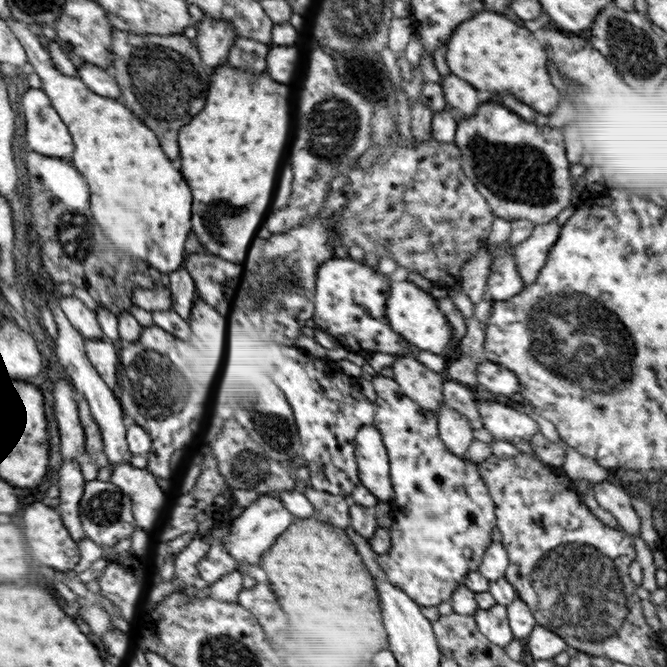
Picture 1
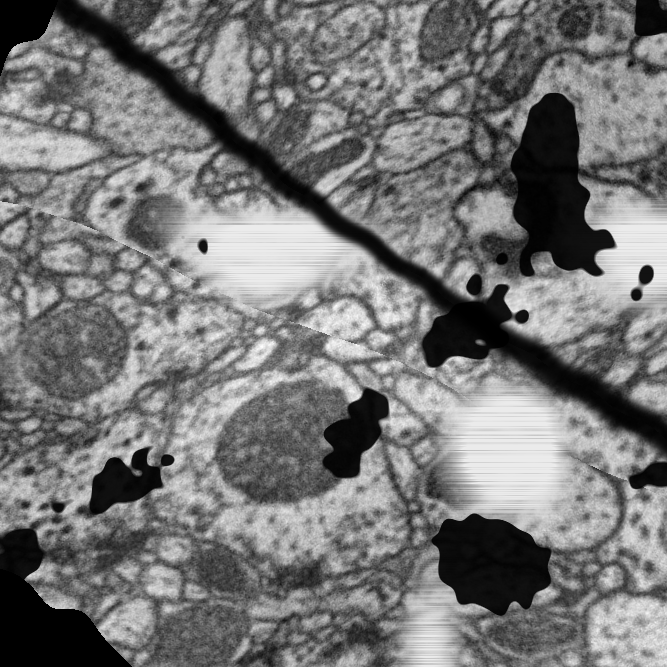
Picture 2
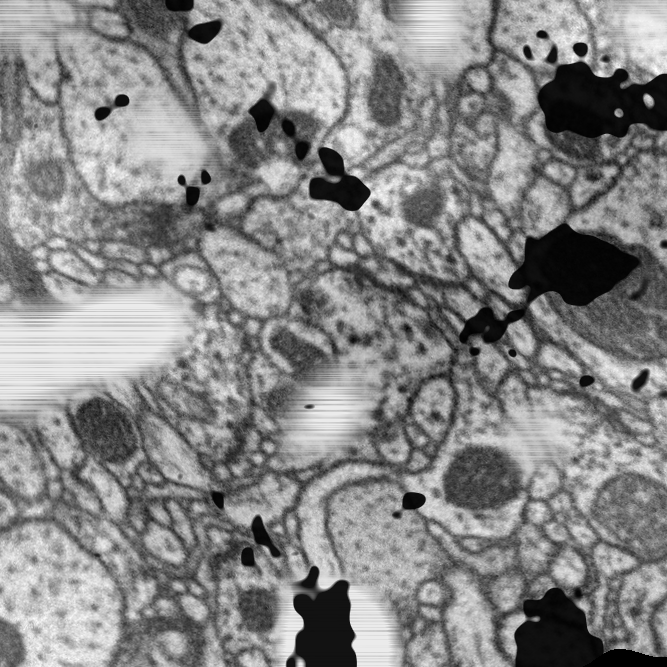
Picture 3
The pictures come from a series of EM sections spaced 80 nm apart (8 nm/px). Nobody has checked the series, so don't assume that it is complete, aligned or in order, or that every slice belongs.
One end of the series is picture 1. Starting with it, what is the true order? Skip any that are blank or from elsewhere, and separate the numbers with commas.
1, 2, 3

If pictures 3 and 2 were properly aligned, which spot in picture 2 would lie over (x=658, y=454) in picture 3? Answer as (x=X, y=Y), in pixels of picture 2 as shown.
(x=125, y=399)

